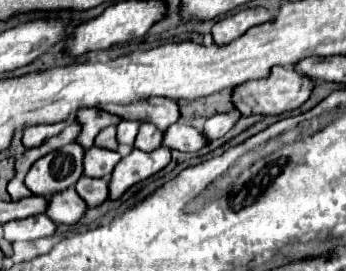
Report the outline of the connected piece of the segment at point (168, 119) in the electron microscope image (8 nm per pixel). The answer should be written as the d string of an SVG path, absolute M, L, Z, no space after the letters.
M151 98L147 102L137 102L131 106L101 106L103 110L121 116L123 120L137 120L137 122L149 122L155 124L161 132L165 132L171 124L175 124L181 118L179 106L175 102L167 102L165 98Z

